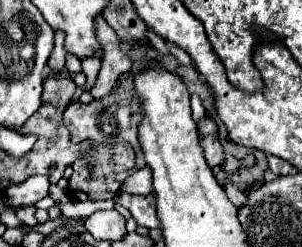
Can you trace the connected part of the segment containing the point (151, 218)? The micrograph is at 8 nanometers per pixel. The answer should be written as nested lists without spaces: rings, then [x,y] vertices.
[[[120,192],[116,196],[116,202],[120,202],[124,208],[130,210],[130,214],[138,222],[138,226],[146,226],[146,228],[158,228],[160,226],[158,216],[156,216],[156,196],[154,194],[134,196],[134,194]]]

